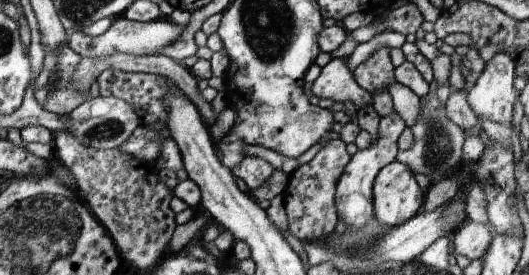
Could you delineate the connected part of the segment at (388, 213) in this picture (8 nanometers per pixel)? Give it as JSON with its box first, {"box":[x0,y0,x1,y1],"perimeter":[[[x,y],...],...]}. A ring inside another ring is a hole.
{"box":[372,160,424,229],"perimeter":[[[396,160],[377,173],[372,197],[374,217],[389,229],[414,218],[424,203],[424,193],[410,167]]]}

